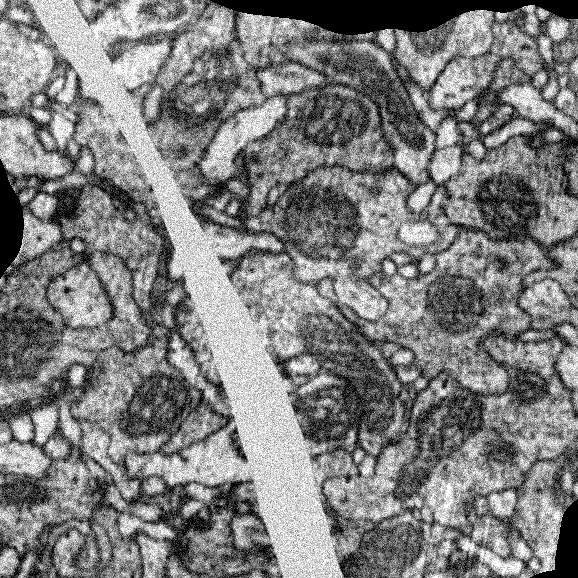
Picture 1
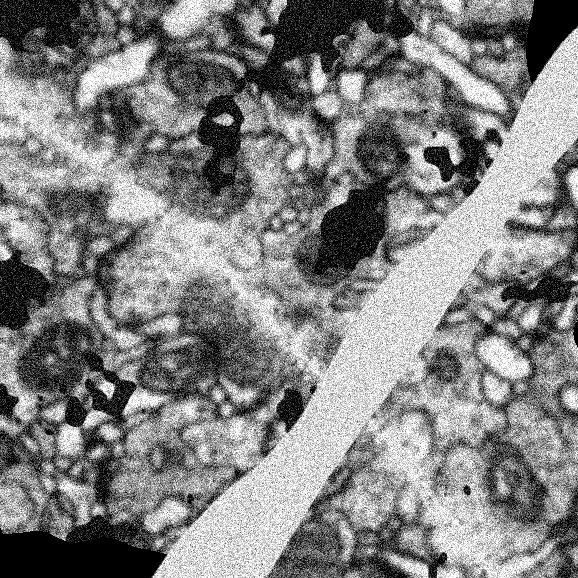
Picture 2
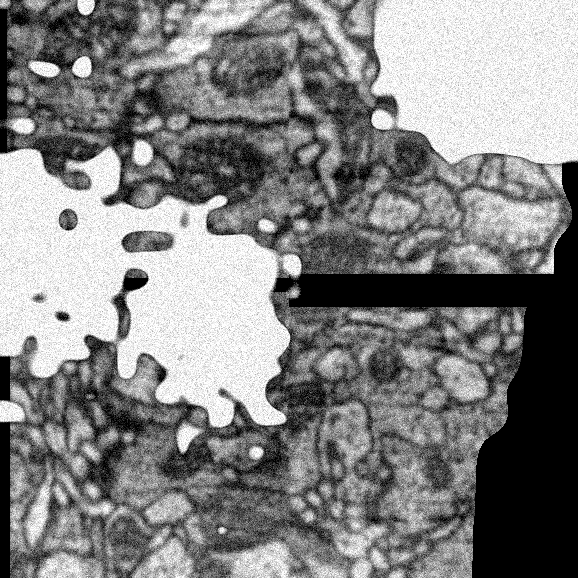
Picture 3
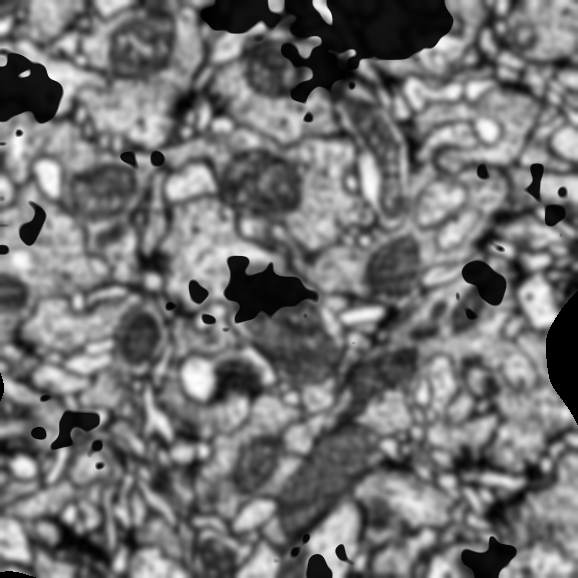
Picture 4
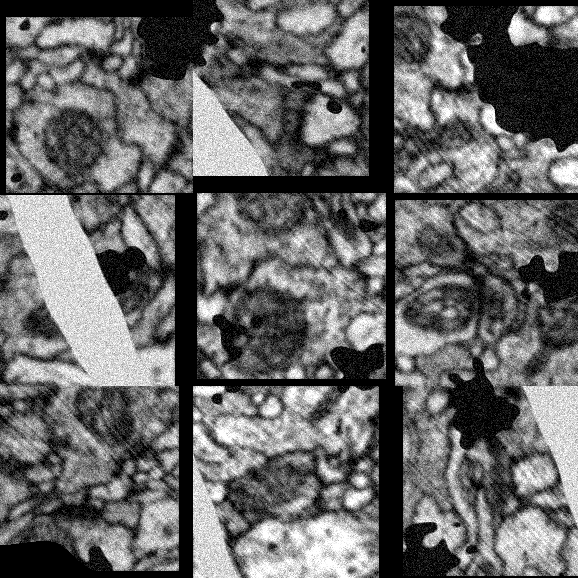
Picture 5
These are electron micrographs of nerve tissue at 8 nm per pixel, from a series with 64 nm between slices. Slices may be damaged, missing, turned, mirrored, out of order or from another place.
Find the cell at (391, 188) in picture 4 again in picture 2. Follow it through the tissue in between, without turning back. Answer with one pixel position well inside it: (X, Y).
(289, 110)

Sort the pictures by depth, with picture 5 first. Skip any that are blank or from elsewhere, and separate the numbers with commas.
5, 1, 2, 3, 4

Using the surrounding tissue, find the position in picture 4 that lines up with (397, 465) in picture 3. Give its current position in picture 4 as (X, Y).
(486, 406)

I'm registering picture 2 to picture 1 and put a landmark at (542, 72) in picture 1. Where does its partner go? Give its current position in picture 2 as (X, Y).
(415, 3)

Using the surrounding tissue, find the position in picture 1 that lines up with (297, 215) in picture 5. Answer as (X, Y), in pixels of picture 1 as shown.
(354, 122)

